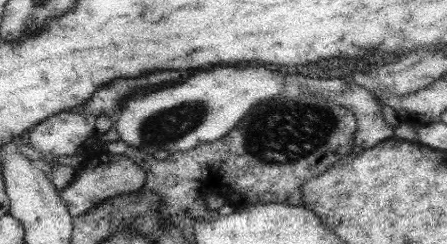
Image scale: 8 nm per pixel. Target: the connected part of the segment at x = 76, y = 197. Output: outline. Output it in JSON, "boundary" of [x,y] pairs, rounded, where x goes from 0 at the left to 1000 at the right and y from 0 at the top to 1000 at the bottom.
{"boundary":[[[251,635],[237,668],[221,668],[208,693],[168,697],[163,730],[154,754],[136,779],[136,811],[150,848],[150,869],[161,889],[174,889],[186,869],[199,865],[208,836],[219,836],[273,791],[309,787],[320,762],[324,738],[324,705],[293,656],[273,635]]]}

